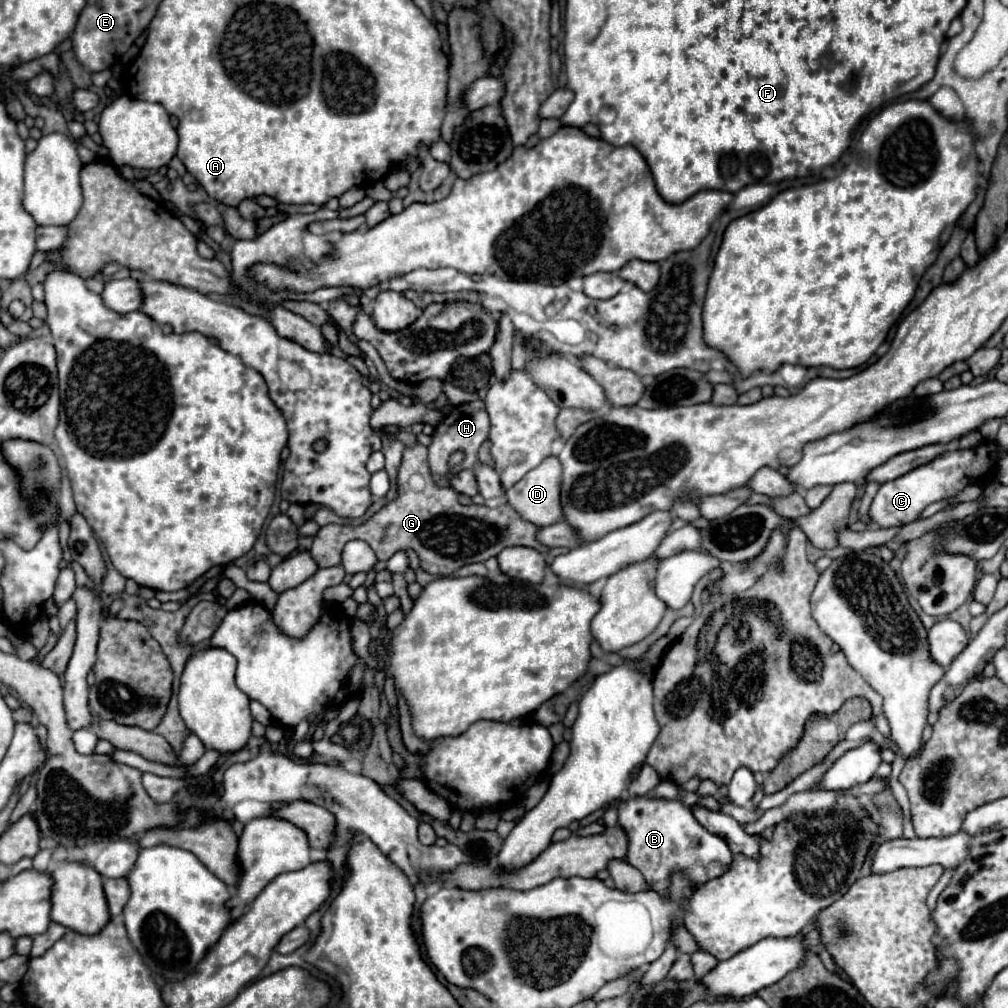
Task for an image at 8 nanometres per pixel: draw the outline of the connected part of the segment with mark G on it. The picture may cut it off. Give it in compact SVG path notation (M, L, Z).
M403 430L399 438L405 442L405 452L397 476L397 498L361 526L323 526L309 550L319 568L341 564L343 546L355 538L365 540L375 550L377 560L389 560L397 550L411 548L417 552L421 568L433 576L451 576L461 566L485 562L491 556L499 556L503 548L511 546L529 546L547 554L549 548L537 540L539 526L521 520L509 504L495 508L459 504L453 488L441 488L433 482L427 466L427 448L417 442L415 434Z

